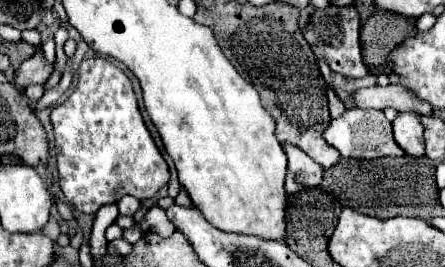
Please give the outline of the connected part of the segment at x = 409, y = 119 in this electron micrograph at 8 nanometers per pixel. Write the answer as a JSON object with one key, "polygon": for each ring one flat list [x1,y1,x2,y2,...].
{"polygon":[[415,112,399,114,393,120,393,136,397,144,405,150,409,156,423,156,425,144,423,144,423,126,419,124,419,116]]}

